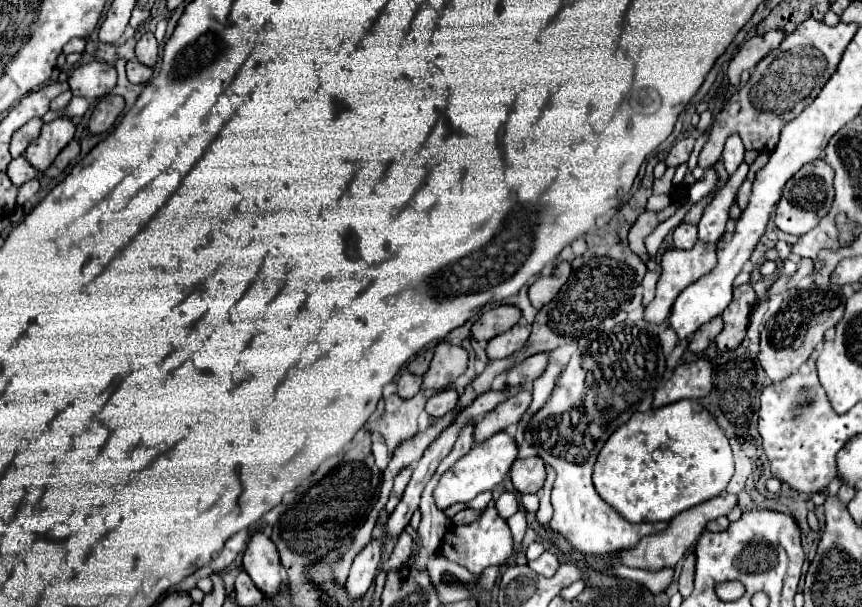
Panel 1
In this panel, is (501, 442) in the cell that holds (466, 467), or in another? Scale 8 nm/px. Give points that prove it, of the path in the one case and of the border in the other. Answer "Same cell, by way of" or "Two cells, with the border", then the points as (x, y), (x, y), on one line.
Same cell, by way of (489, 456)

